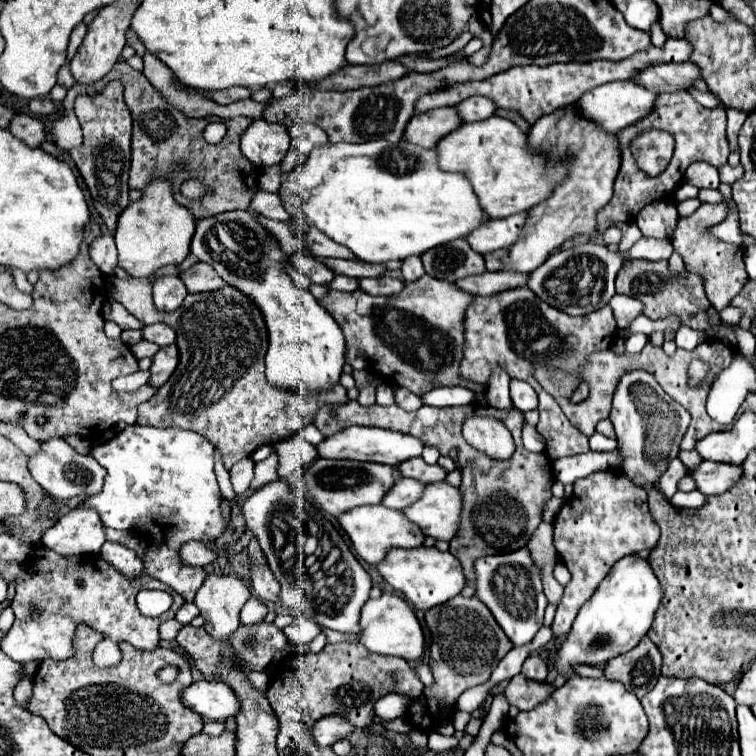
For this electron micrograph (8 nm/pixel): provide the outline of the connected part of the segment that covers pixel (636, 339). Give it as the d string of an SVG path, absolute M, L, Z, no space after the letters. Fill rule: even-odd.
M642 333L628 335L626 341L624 341L624 345L626 345L626 353L628 353L628 355L638 355L638 353L644 349L646 341L648 341L648 337L642 335Z

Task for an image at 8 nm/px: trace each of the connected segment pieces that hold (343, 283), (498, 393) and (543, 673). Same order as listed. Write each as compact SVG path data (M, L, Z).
M336 275L334 281L328 285L328 289L334 289L334 291L356 291L358 289L358 279L352 279L352 277L344 277L344 275Z
M500 365L492 371L490 375L490 381L486 383L486 395L488 395L488 401L492 407L498 407L498 409L508 409L512 407L512 401L510 401L510 393L508 393L508 385L510 385L510 375L506 369L502 369Z
M530 655L524 665L522 665L522 675L526 679L532 679L532 681L538 681L538 683L544 683L546 677L548 677L548 665L544 659L540 659L538 655Z

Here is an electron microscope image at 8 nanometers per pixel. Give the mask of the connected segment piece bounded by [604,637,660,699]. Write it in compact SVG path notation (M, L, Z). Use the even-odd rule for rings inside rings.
M644 637L632 651L612 659L606 665L604 675L606 679L624 683L626 691L632 691L640 699L660 677L660 651L650 637Z

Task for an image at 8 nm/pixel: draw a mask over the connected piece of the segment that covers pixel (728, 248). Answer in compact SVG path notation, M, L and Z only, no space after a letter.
M708 203L708 217L680 219L678 227L672 235L672 245L682 255L684 265L690 271L700 273L706 279L706 283L704 283L706 285L706 295L711 305L718 312L726 308L728 303L742 291L742 287L748 283L748 273L744 269L740 247L724 243L724 241L712 237L710 233L706 233L706 225L714 225L714 223L724 221L726 213L728 213L728 207L724 203L718 203L718 205Z

